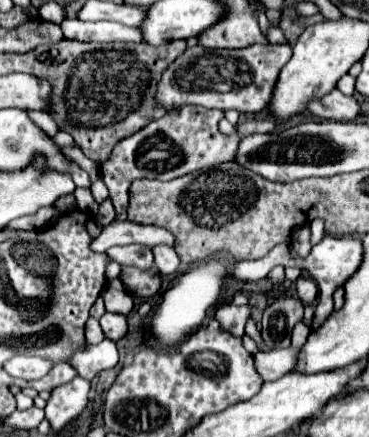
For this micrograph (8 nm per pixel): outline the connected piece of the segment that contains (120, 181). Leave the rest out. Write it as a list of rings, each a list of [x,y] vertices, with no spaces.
[[[182,105],[174,111],[166,113],[160,119],[154,119],[144,129],[136,131],[134,135],[120,139],[106,159],[100,165],[100,177],[110,191],[112,205],[116,209],[116,219],[126,219],[128,207],[128,189],[134,179],[158,179],[170,181],[182,175],[188,175],[202,167],[214,167],[226,161],[234,161],[238,153],[240,135],[222,135],[218,131],[218,121],[222,119],[222,111],[218,109],[204,109],[198,105]]]

